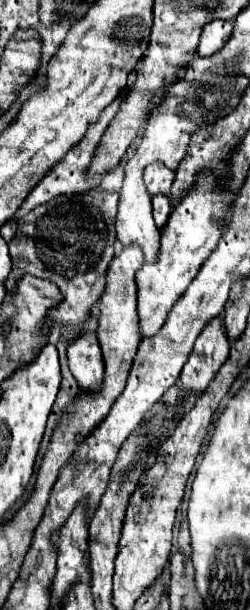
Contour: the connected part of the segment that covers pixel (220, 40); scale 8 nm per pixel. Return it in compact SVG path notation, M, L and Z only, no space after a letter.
M213 19L213 21L205 23L203 31L201 31L201 41L199 41L197 53L201 57L213 55L215 51L219 51L219 47L223 47L227 43L227 39L231 37L231 31L233 31L233 21Z

